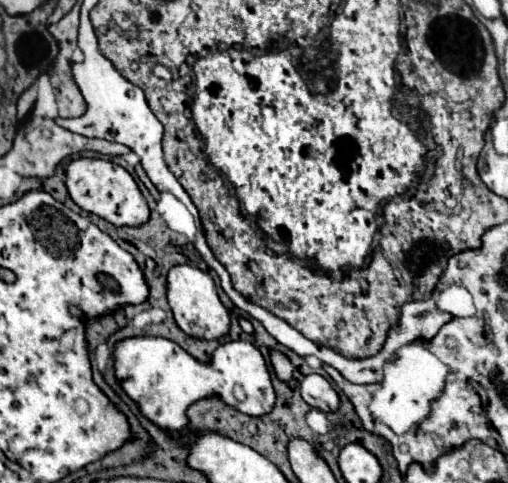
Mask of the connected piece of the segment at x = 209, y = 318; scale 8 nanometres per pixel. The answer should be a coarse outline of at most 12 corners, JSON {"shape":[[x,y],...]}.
{"shape":[[168,272],[168,304],[188,336],[216,340],[228,310],[206,272]]}

